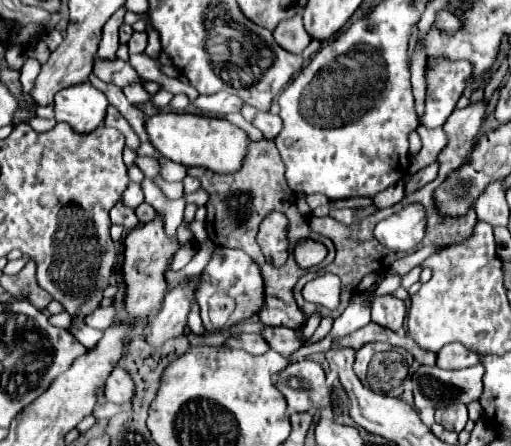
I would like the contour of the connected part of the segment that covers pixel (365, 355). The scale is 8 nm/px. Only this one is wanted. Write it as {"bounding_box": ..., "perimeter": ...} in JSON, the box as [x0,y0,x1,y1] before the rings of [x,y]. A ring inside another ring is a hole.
{"bounding_box":[355,343,391,385],"perimeter":[[[369,343],[369,345],[363,345],[359,351],[357,351],[357,359],[355,359],[355,373],[357,377],[361,379],[363,385],[367,385],[365,381],[365,373],[367,373],[367,365],[371,361],[371,357],[377,353],[377,351],[389,351],[391,345],[389,343]]]}

